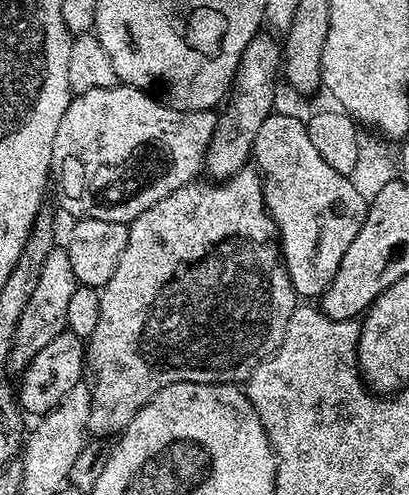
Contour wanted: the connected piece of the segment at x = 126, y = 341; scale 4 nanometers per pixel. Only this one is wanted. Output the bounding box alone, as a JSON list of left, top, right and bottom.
[85,168,297,439]

